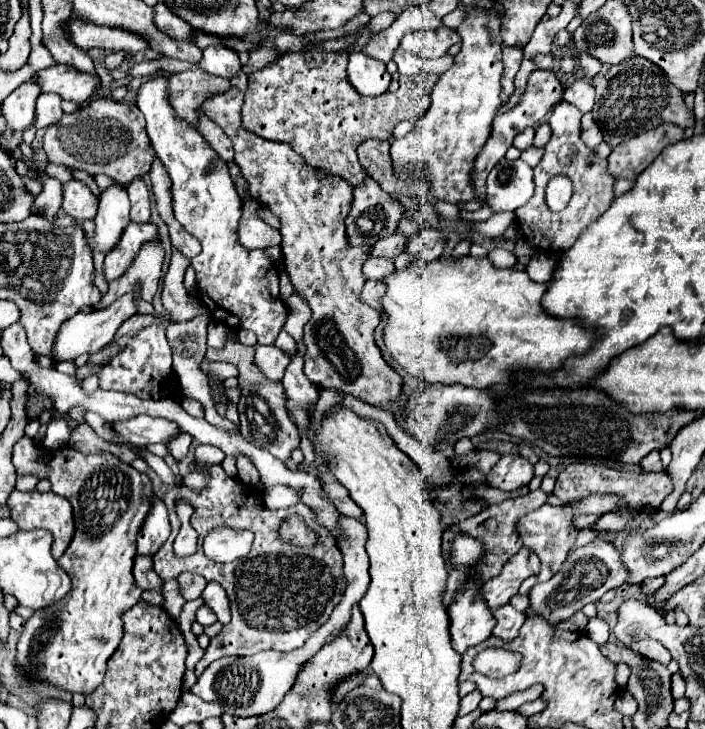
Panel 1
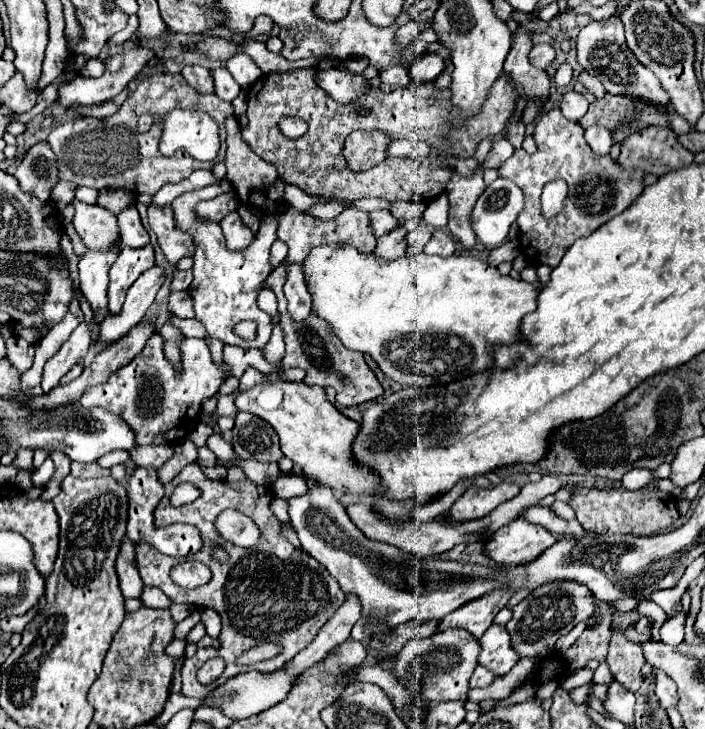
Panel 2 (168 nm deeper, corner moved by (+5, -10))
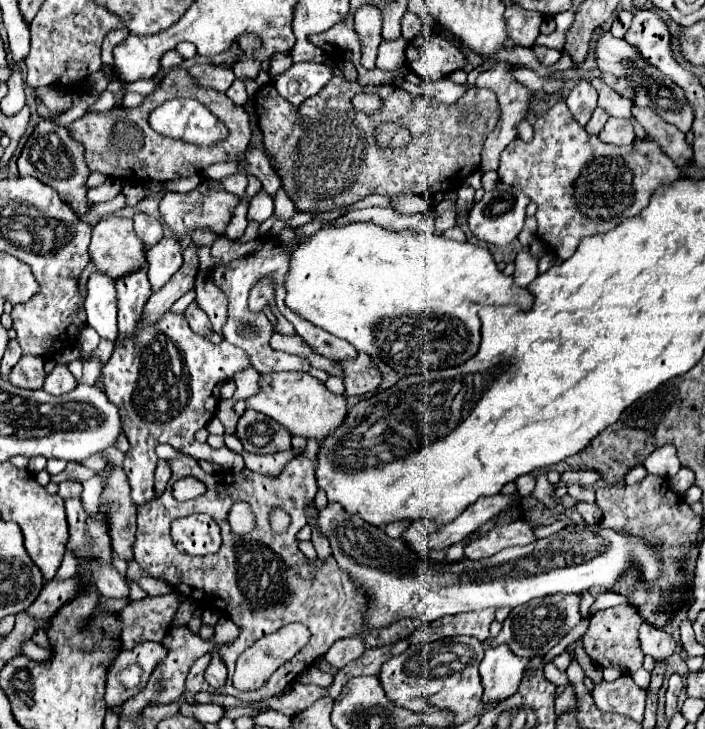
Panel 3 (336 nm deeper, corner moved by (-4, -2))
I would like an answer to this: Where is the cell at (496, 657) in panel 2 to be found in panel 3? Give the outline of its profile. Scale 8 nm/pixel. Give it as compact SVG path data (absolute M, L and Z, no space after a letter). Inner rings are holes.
M506 644L488 648L486 656L480 664L480 682L484 688L482 700L502 702L518 690L524 668L528 666L528 658L514 656Z

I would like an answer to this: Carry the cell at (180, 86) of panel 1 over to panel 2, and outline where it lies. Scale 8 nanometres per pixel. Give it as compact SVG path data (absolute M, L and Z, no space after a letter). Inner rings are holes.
M153 74L149 78L143 78L137 88L129 94L129 98L121 104L117 114L97 120L93 116L81 116L69 122L63 122L55 126L49 136L47 144L57 156L59 162L59 180L73 182L77 186L91 186L97 190L103 188L121 188L131 194L153 194L167 182L181 182L197 168L213 168L217 162L225 160L225 118L231 116L233 106L231 102L219 100L215 94L201 94L195 92L183 80L181 74ZM183 108L183 110L201 110L207 112L211 118L219 118L219 138L221 148L217 152L215 160L209 162L197 162L193 156L187 156L187 152L179 150L173 156L163 156L159 152L159 126L155 124L149 134L137 132L137 120L141 114L151 114L155 118L167 116L167 112Z

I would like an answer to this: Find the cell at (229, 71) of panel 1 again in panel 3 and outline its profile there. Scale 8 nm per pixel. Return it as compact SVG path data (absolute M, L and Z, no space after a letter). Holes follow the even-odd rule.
M234 80L234 84L228 88L228 98L238 104L238 106L244 106L248 102L248 94L246 94L246 86L242 80Z

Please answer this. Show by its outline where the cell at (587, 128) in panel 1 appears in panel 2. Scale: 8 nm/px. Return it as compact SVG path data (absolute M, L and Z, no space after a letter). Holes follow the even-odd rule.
M591 126L585 130L585 140L587 144L591 146L591 150L599 156L605 156L609 154L609 148L613 144L613 138L611 138L611 132L607 128L601 128L601 126Z

